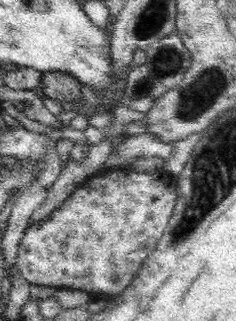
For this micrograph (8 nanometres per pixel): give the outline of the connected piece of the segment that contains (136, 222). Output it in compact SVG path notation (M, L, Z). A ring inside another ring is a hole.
M164 168L154 169L154 171L136 172L123 172L123 170L113 169L105 170L103 173L98 173L88 179L81 188L73 191L67 200L59 207L56 208L46 219L43 219L37 224L31 225L23 235L18 248L18 259L16 266L21 276L28 280L31 284L38 284L43 286L53 286L53 288L79 288L88 292L91 297L99 298L101 295L108 298L111 296L116 299L124 290L131 284L137 272L141 268L143 261L148 258L149 253L157 246L157 242L163 236L171 215L173 214L178 194L177 194L177 180L173 178L170 173Z

